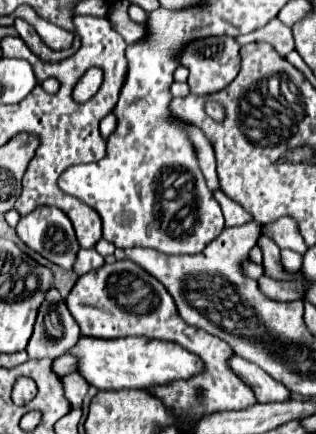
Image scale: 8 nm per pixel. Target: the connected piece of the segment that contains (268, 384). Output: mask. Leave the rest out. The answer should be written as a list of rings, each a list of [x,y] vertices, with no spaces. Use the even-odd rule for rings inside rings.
[[[234,356],[232,358],[232,368],[254,390],[258,402],[266,404],[266,402],[290,400],[290,392],[280,382],[276,382],[272,376],[264,374],[256,364],[252,364],[252,362],[248,362],[240,356]]]

